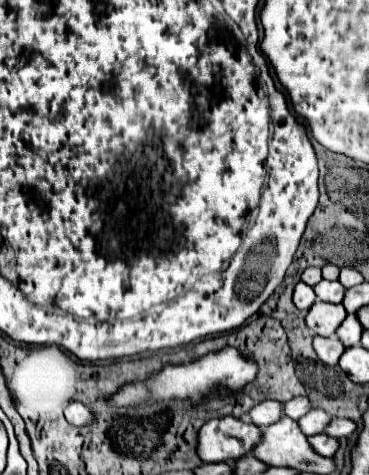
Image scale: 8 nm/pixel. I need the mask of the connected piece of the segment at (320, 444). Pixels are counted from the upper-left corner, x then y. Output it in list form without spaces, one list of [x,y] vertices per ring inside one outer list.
[[[323,434],[311,436],[309,440],[311,440],[311,448],[315,448],[315,452],[319,452],[319,456],[327,456],[327,458],[331,458],[339,446],[339,442],[335,438],[329,438]]]

